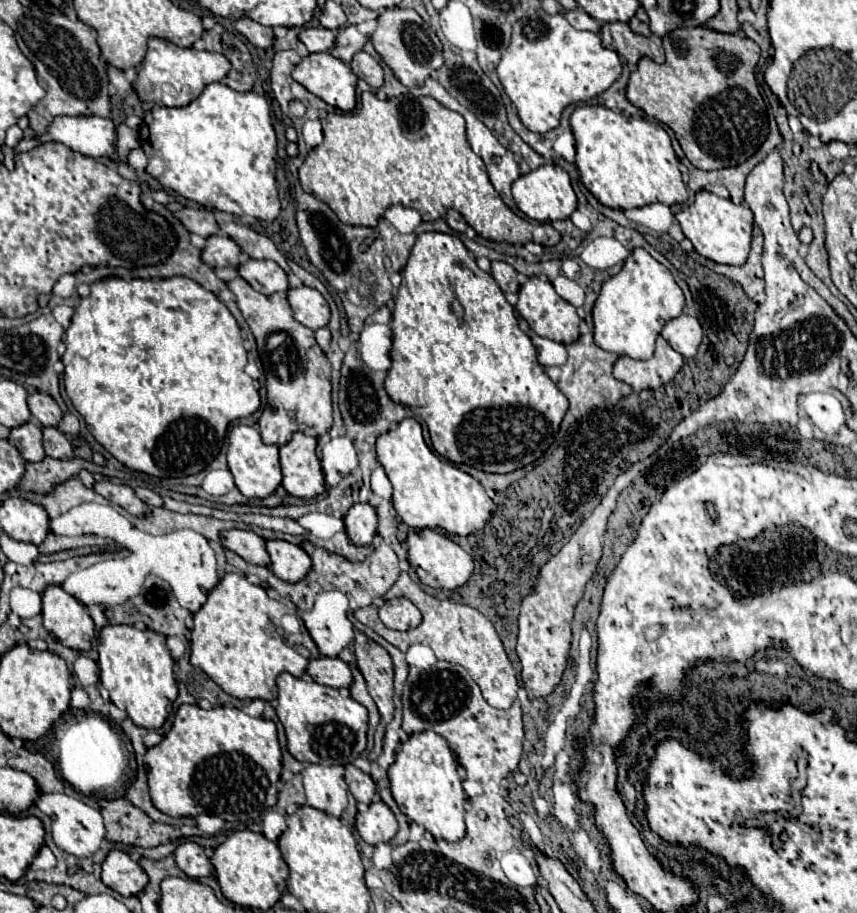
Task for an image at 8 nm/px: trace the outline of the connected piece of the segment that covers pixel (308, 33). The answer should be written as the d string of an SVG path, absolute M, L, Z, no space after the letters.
M306 27L300 31L298 39L306 45L306 49L310 53L318 53L318 51L326 51L334 45L334 35L332 31L324 29L324 27Z

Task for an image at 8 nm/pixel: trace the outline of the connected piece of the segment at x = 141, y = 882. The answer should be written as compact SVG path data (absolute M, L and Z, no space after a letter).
M112 849L102 863L102 881L106 887L124 897L138 895L148 885L146 871L140 867L140 863L132 861L130 855L120 849Z

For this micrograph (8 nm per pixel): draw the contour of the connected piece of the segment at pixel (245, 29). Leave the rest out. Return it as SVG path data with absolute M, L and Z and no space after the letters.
M242 17L242 19L234 21L234 29L238 33L242 33L256 47L272 47L274 33L270 27L264 27L264 25L260 25L248 17Z

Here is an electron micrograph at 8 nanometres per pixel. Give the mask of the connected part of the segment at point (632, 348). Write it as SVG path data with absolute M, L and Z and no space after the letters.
M634 249L626 259L622 271L610 277L600 295L594 301L594 343L616 355L628 355L632 359L650 359L654 353L654 341L662 327L678 317L684 307L684 293L674 281L668 267L656 261L648 251Z

